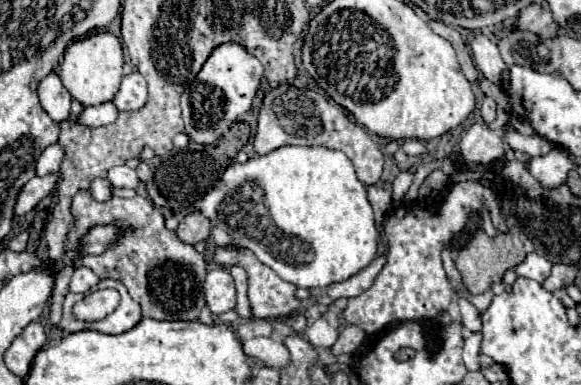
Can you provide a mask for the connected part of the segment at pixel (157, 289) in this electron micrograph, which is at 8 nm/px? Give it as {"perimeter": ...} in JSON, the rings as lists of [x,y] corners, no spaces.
{"perimeter":[[[79,190],[73,196],[73,202],[71,202],[71,214],[73,214],[73,226],[71,226],[69,234],[67,234],[67,244],[65,244],[67,252],[79,250],[83,234],[87,234],[89,228],[93,228],[93,226],[99,226],[99,224],[107,226],[107,224],[111,224],[111,226],[119,226],[119,230],[121,230],[117,234],[117,240],[103,254],[85,254],[85,252],[79,252],[79,256],[71,260],[71,264],[75,268],[87,266],[101,280],[103,278],[113,278],[113,280],[119,280],[121,284],[125,284],[125,288],[129,290],[129,296],[141,306],[143,318],[153,318],[153,320],[191,320],[191,322],[199,320],[201,310],[207,306],[205,292],[203,292],[203,282],[207,278],[205,256],[199,254],[191,244],[181,242],[177,238],[177,232],[169,230],[165,226],[163,212],[159,208],[155,208],[149,198],[135,196],[131,200],[125,200],[125,198],[111,196],[105,202],[97,202],[91,196],[89,190]]]}

